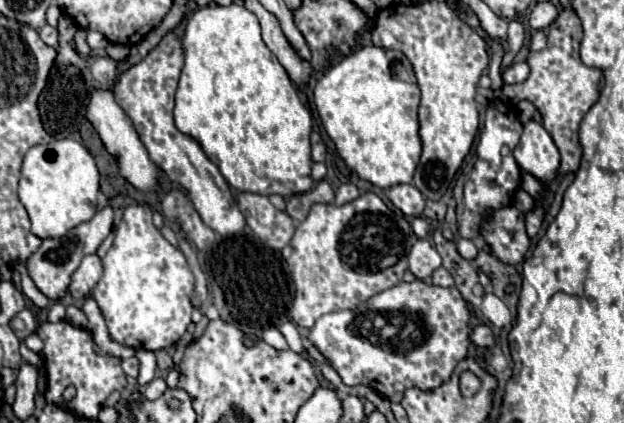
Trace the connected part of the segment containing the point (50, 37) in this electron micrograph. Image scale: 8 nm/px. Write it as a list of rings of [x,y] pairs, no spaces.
[[[44,25],[42,29],[38,29],[38,35],[40,35],[40,39],[42,39],[46,45],[58,49],[58,29],[56,29],[56,27]]]

